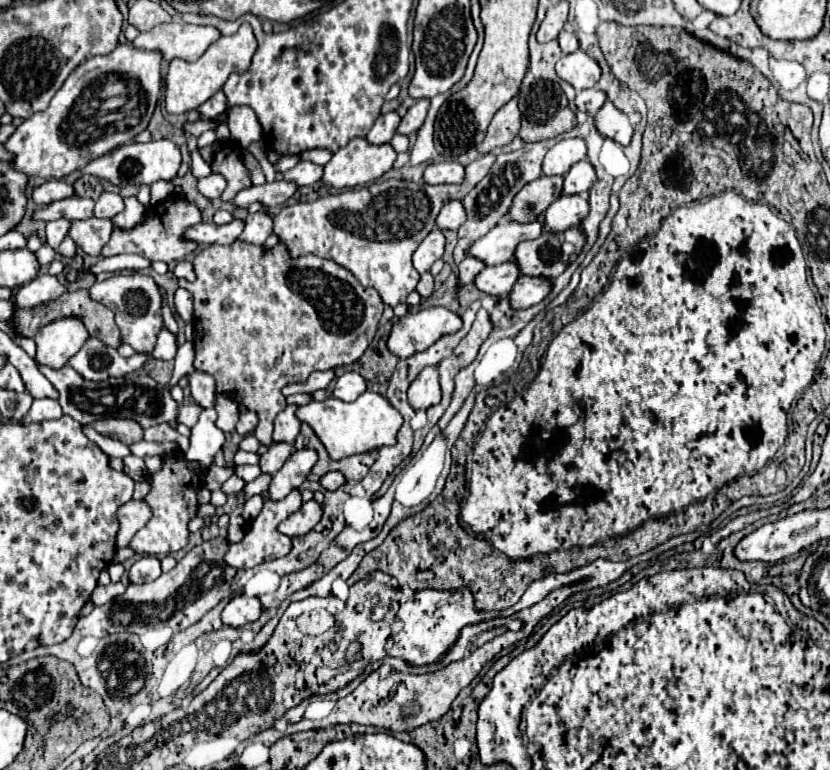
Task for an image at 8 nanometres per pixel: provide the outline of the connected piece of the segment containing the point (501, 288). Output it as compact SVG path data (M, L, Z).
M505 261L493 267L485 267L475 277L475 285L479 291L489 295L507 295L519 275L521 275L521 269L517 261Z

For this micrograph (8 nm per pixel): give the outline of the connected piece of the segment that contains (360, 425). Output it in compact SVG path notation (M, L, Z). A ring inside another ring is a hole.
M365 391L355 401L345 403L335 397L327 397L325 401L309 403L297 409L299 421L311 425L311 429L317 433L321 443L325 445L331 459L343 459L357 453L367 453L385 445L395 443L395 435L403 423L401 413L379 393Z

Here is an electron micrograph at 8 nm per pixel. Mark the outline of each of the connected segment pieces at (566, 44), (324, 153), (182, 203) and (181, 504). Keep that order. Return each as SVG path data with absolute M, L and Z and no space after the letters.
M561 31L559 33L559 45L563 49L563 53L573 53L579 49L579 41L577 41L577 35L571 33L571 31Z
M313 149L313 151L305 151L301 157L303 157L305 161L313 161L313 163L325 165L325 163L333 157L333 153L331 153L329 149Z
M171 195L163 203L149 207L145 221L135 225L133 229L115 227L109 243L101 249L101 255L111 257L111 255L119 255L119 253L137 253L137 255L147 257L149 261L165 261L165 263L181 261L197 249L195 241L189 241L183 237L183 233L189 229L189 225L197 225L197 223L201 223L199 207L195 203L183 199L183 197Z
M171 455L163 459L163 469L155 475L151 475L153 489L147 493L145 501L153 509L151 521L137 531L137 535L131 539L131 549L135 553L147 553L147 555L169 555L187 545L189 529L187 523L197 515L197 489L203 485L201 471L195 463L189 463L183 455Z

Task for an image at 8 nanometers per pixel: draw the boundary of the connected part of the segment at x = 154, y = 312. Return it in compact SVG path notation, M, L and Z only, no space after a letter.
M137 273L133 277L113 277L113 279L95 283L89 289L89 293L95 301L103 303L115 313L115 321L121 329L123 343L129 343L137 353L149 355L153 351L157 333L163 327L163 319L161 319L161 291L149 275Z

